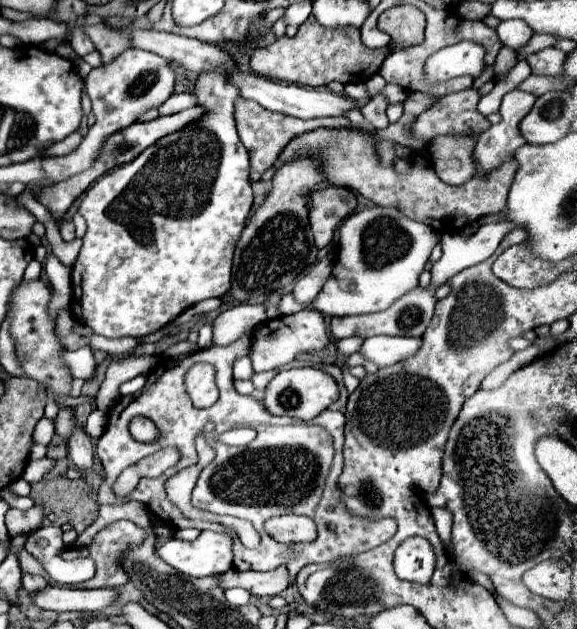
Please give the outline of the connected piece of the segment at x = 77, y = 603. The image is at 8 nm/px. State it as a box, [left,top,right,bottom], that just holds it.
[31,586,117,612]

